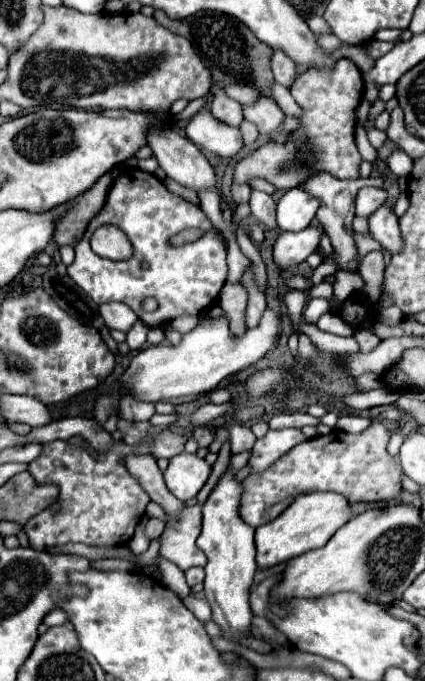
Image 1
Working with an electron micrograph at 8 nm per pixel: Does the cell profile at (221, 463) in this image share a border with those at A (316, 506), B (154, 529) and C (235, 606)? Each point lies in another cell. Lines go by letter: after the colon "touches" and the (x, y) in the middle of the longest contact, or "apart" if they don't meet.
A: apart
B: apart
C: touches (215, 484)

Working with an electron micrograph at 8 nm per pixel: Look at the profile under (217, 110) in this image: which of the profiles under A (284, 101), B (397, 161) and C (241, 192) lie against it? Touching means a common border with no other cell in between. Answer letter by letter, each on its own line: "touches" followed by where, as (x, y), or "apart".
A: apart
B: apart
C: apart

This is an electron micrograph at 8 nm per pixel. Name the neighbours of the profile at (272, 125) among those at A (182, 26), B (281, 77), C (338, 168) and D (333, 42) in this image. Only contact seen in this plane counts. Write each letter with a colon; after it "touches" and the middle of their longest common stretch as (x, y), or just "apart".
A: touches (265, 96)
B: apart
C: touches (281, 143)
D: apart

